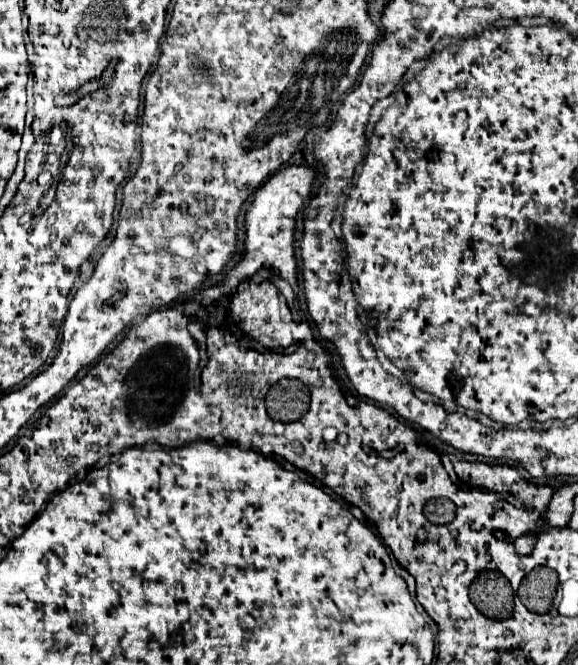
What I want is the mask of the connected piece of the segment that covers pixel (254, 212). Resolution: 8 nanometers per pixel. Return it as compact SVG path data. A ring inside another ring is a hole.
M285 167L269 177L269 181L257 189L255 199L251 201L247 213L245 213L245 251L243 259L229 271L229 273L245 273L251 277L251 273L257 273L261 267L271 269L281 279L287 279L289 283L297 281L297 263L293 255L293 235L295 235L295 217L303 205L303 201L309 197L309 189L313 183L313 169L309 167Z

